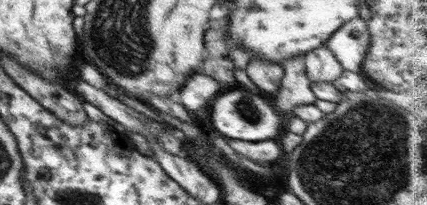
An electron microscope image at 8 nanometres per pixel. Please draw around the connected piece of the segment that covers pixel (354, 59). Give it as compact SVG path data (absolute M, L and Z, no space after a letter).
M360 17L345 22L328 38L325 45L336 55L345 71L361 72L367 50L369 50L370 31Z

